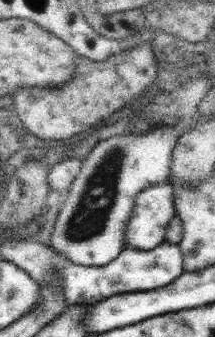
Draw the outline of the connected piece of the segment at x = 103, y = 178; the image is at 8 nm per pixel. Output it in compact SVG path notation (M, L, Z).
M172 127L152 129L146 135L130 131L130 135L114 135L98 145L92 147L86 159L82 159L80 173L76 173L66 201L60 205L60 213L56 217L54 229L50 233L50 247L56 255L68 259L68 263L80 265L80 267L104 267L112 263L124 249L126 249L126 225L132 217L136 195L152 185L166 183L170 177L170 159L172 149L176 145L176 135L172 133Z

